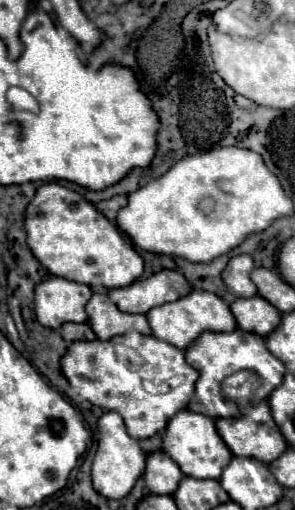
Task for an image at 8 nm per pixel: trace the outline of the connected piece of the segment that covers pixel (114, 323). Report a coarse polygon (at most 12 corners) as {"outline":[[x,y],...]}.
{"outline":[[105,293],[85,309],[99,339],[151,335],[145,315],[119,311]]}

